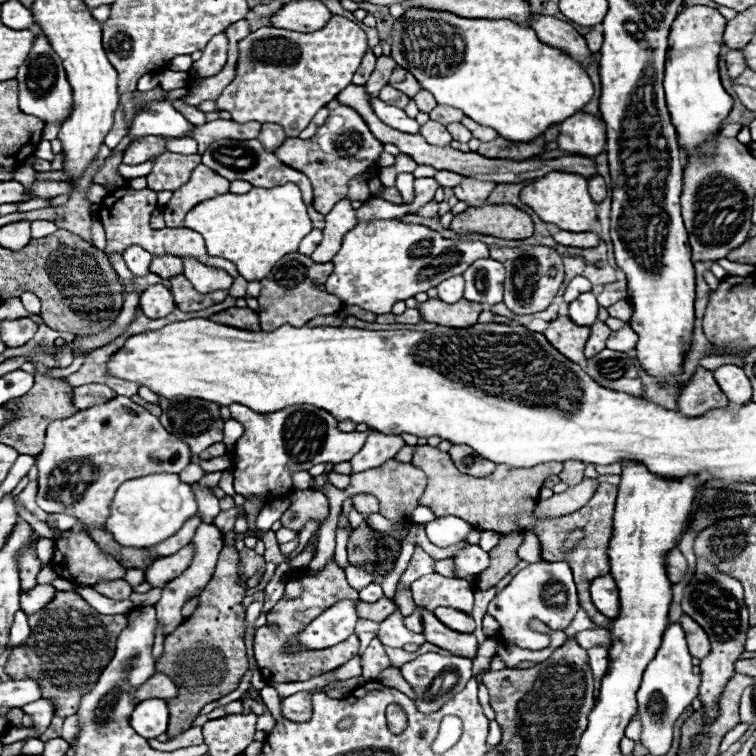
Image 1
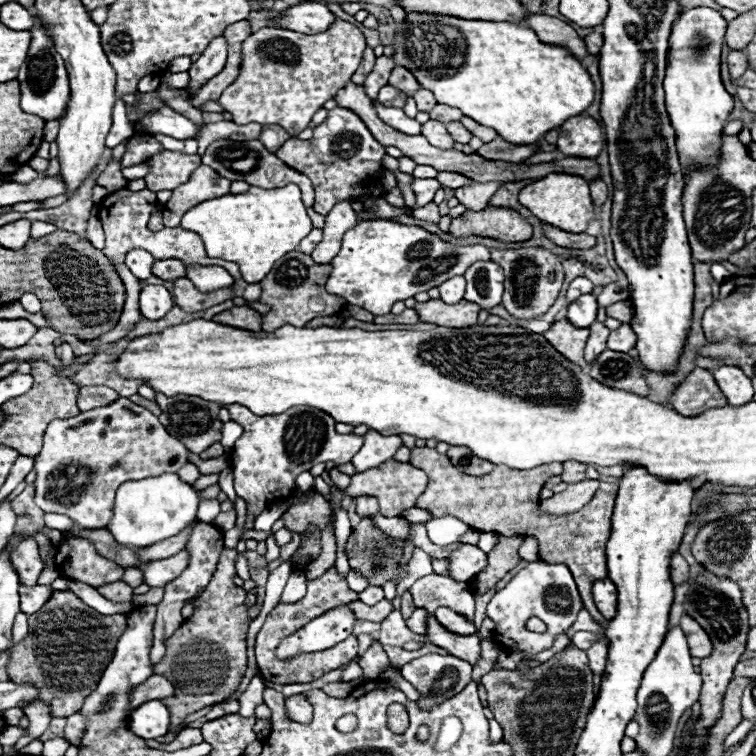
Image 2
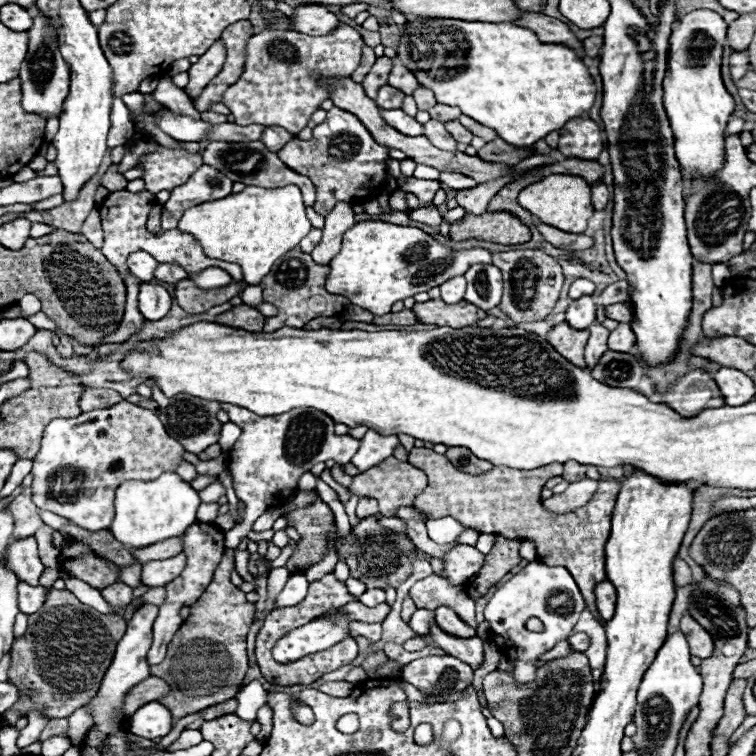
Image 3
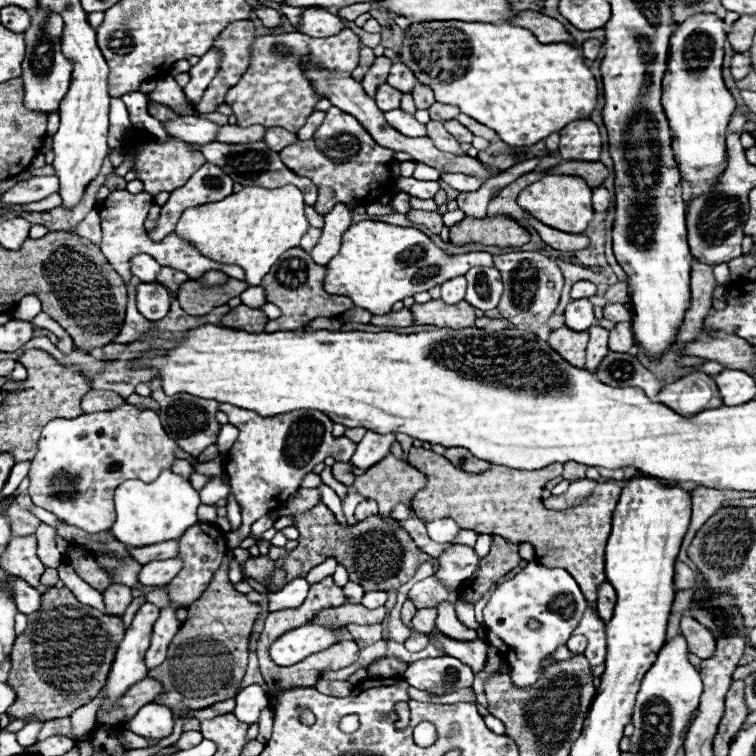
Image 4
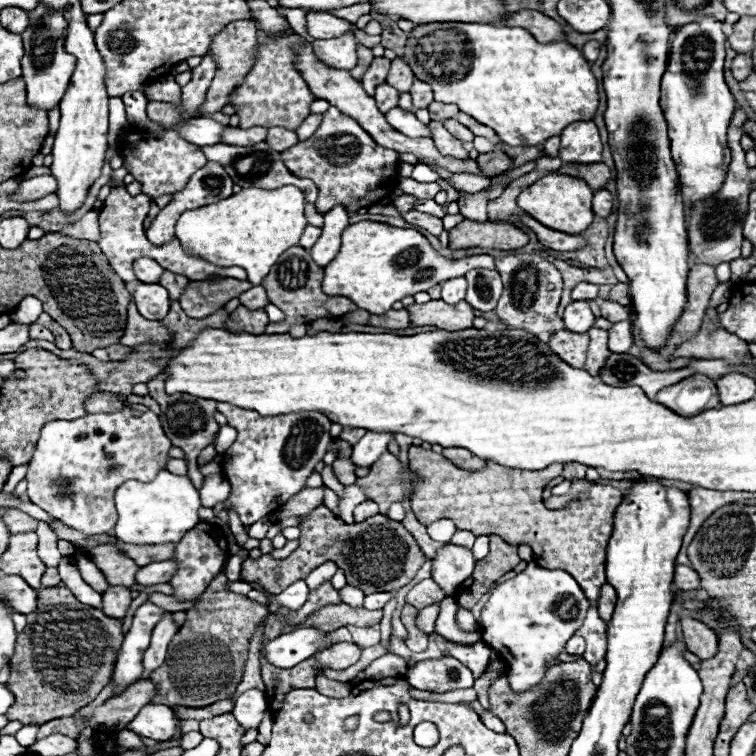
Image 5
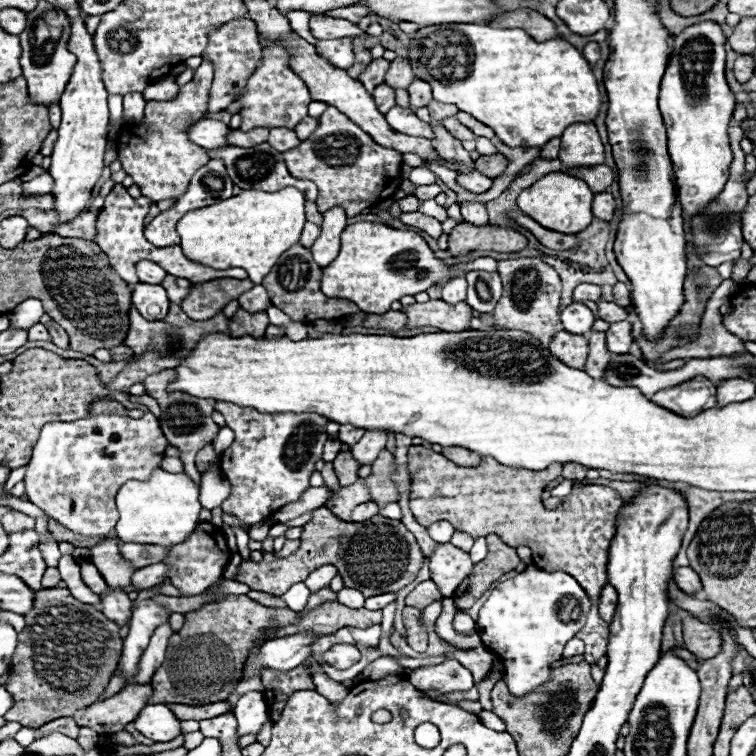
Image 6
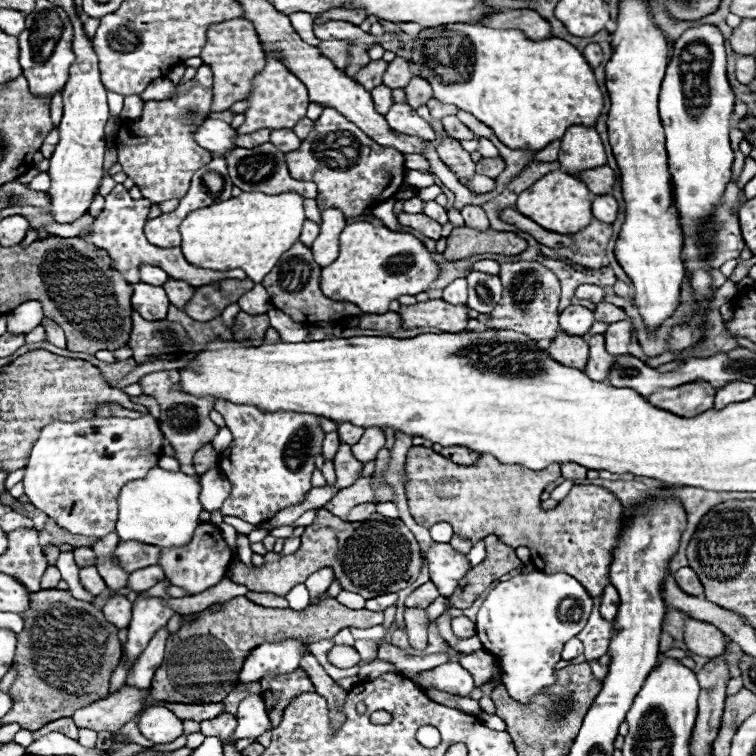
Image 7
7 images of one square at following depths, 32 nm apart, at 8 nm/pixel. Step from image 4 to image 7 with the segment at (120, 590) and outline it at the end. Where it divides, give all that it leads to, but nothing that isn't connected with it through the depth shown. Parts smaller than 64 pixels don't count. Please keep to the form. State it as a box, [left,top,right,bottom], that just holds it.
[102,594,132,628]

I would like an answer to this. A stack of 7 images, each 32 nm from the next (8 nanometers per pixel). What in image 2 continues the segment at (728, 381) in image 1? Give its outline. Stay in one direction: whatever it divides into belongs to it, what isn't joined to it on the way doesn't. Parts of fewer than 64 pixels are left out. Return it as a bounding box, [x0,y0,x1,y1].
[714,366,754,406]

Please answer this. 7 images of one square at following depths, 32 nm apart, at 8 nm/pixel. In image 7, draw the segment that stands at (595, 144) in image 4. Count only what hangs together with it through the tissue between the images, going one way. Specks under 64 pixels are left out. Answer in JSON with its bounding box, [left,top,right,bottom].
[558,126,606,172]

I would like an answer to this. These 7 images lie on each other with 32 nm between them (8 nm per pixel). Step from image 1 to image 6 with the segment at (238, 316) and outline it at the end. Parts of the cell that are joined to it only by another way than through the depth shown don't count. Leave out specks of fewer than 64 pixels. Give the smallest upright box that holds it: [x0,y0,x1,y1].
[228,308,268,338]

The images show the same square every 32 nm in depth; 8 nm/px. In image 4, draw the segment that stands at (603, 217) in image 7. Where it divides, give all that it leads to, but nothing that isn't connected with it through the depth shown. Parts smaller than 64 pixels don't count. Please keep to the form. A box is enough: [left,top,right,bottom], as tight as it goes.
[592,186,610,212]

